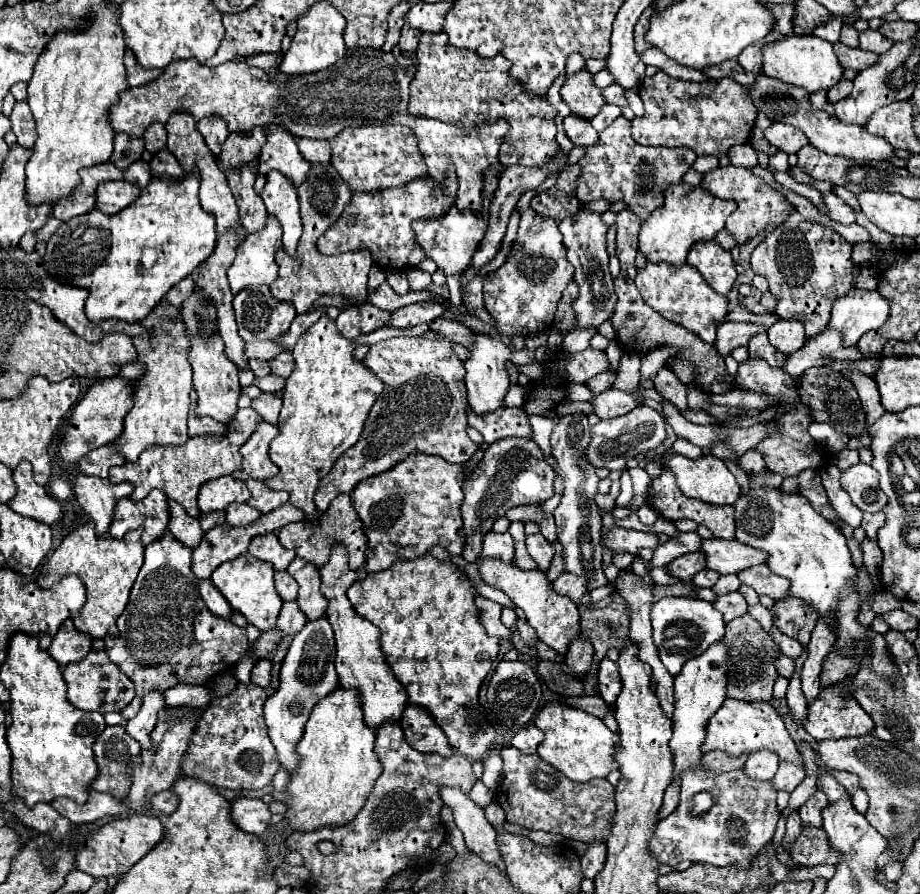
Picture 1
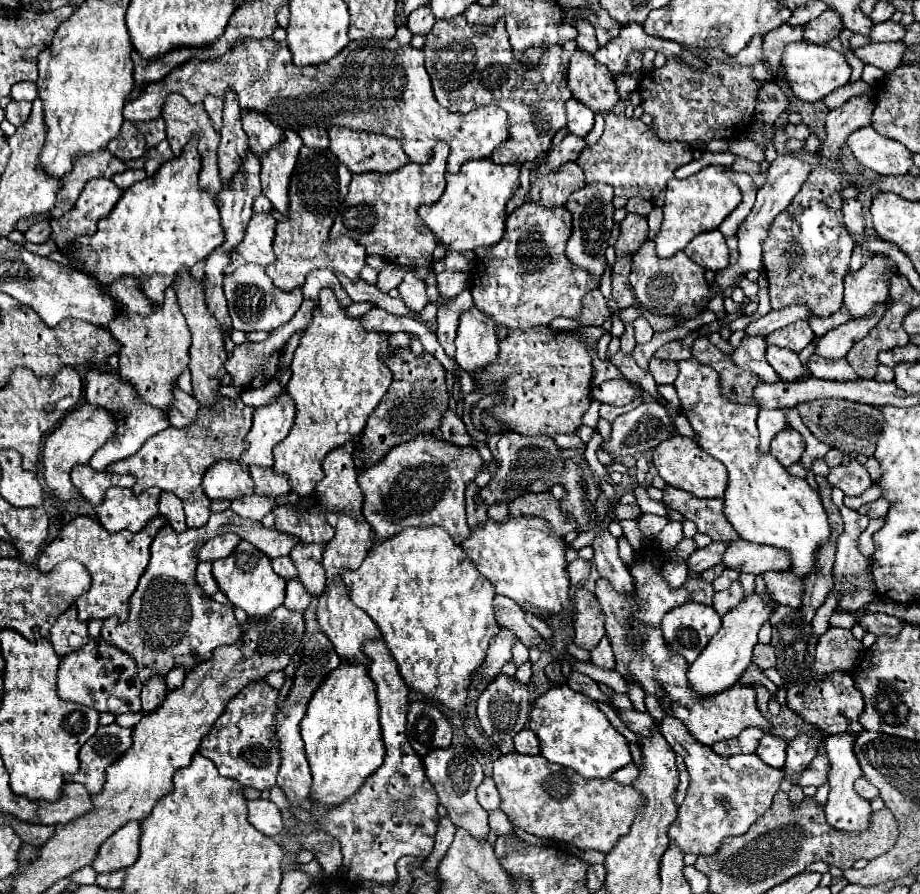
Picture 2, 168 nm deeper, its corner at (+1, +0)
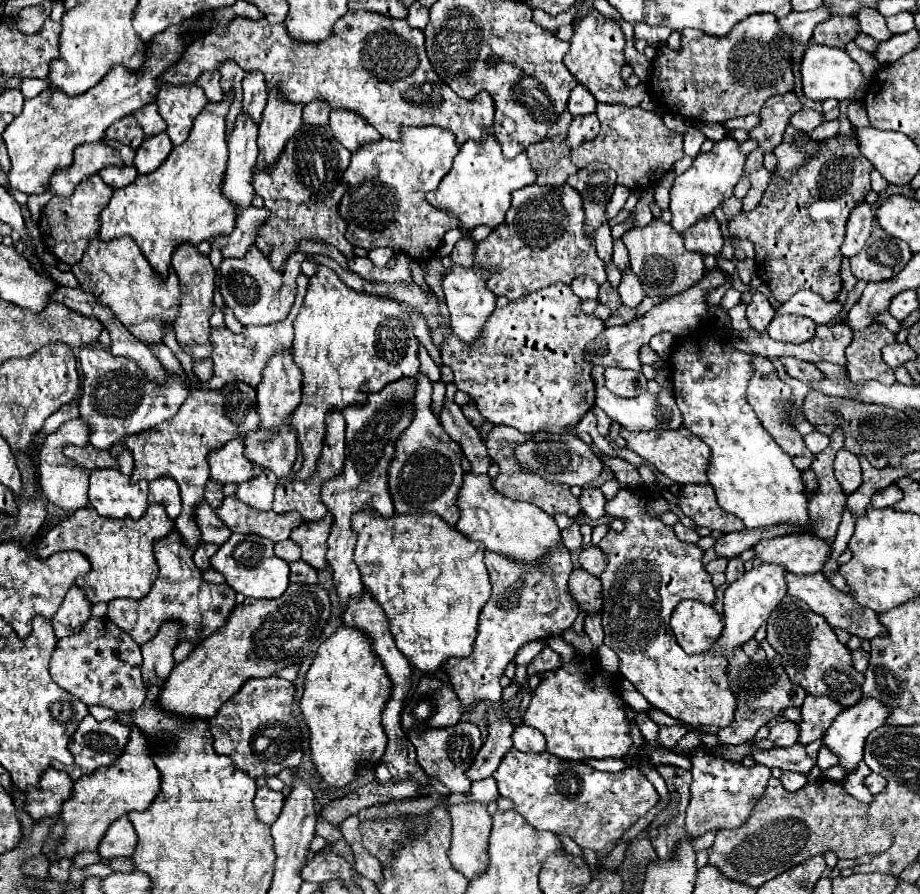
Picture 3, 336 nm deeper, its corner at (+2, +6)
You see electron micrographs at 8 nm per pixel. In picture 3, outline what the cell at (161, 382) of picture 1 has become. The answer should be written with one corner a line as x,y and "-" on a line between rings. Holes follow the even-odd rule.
99,235
91,237
83,259
73,265
71,271
81,287
93,293
101,305
107,305
145,345
161,343
165,323
173,323
179,313
179,281
175,269
169,269
167,279
157,277
155,269
145,261
139,245
127,235
111,241
103,241

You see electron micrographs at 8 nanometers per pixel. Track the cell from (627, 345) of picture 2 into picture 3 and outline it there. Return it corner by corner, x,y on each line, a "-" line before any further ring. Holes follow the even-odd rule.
631,267
625,269
625,275
623,275
621,285
619,285
617,291
619,291
619,295
621,295
623,305
627,305
627,307
637,307
637,305
647,297
645,291
643,291
641,281
635,277
635,273
631,271

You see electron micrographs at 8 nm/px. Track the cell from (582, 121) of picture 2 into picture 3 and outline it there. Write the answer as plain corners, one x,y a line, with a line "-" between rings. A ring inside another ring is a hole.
577,85
573,91
571,91
571,97
569,97
569,103
567,103
567,109
573,117
577,115
589,115
589,113
595,113
595,97
589,93
587,87
583,85

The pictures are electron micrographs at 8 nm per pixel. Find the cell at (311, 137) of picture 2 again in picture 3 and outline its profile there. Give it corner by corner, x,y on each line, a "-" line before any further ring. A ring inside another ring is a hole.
313,99
303,109
303,121
309,125
327,125
329,123
329,103
325,99

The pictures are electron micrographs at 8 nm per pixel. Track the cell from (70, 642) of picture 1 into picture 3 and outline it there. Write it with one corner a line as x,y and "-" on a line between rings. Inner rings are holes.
73,585
67,591
67,595
65,595
61,607
57,609
55,617
51,619
57,639
67,637
71,633
77,633
89,617
91,617
91,605
89,605
85,593

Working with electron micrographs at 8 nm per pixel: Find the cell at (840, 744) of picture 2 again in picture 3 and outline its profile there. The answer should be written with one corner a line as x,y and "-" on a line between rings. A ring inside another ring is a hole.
863,697
857,705
843,709
835,717
823,741
839,755
839,765
847,773
851,773
863,759
863,745
867,735
885,725
887,717
889,709
873,697

